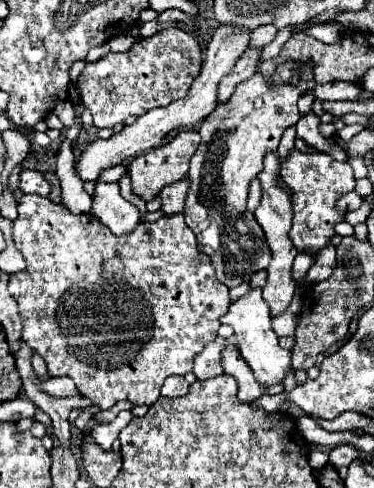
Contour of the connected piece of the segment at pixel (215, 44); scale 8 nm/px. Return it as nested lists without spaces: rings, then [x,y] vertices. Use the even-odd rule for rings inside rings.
[[[221,24],[215,30],[215,34],[207,46],[207,56],[205,56],[201,74],[193,80],[189,94],[181,100],[171,102],[165,108],[155,108],[155,110],[143,114],[141,118],[137,118],[135,124],[125,126],[119,134],[113,134],[109,140],[95,140],[95,142],[87,144],[81,152],[81,158],[73,162],[77,176],[83,182],[87,182],[87,180],[95,182],[105,168],[117,166],[127,158],[135,158],[137,154],[149,152],[151,148],[159,146],[163,142],[163,138],[167,136],[167,132],[171,132],[175,128],[197,128],[215,110],[215,92],[217,92],[219,80],[235,66],[235,60],[243,54],[249,40],[251,40],[251,30],[237,26],[237,24]]]

